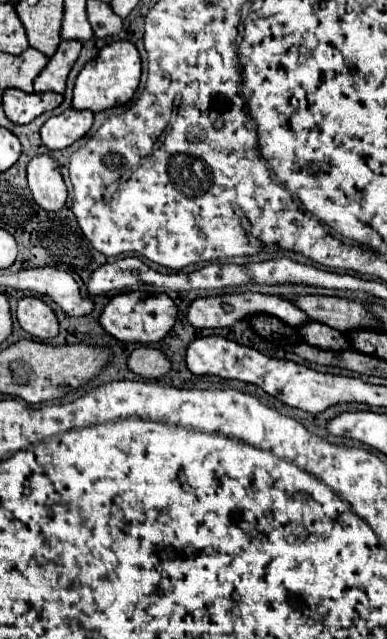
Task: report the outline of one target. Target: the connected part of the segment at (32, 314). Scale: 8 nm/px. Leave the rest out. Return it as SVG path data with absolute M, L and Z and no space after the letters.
M24 296L16 306L16 320L22 330L38 340L50 340L58 334L58 320L50 306L46 306L40 298Z

